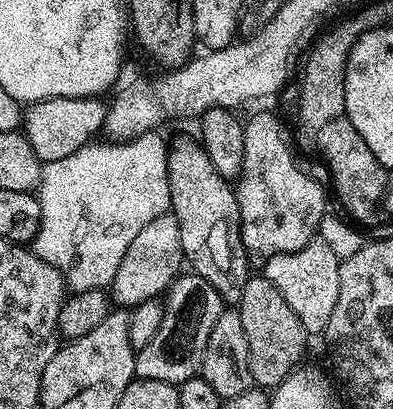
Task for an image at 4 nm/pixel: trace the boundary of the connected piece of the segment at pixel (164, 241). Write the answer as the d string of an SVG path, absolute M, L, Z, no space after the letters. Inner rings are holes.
M158 216L130 242L121 266L109 285L112 303L119 308L132 308L145 300L156 299L170 287L182 271L184 262L180 227L177 226L174 216Z

